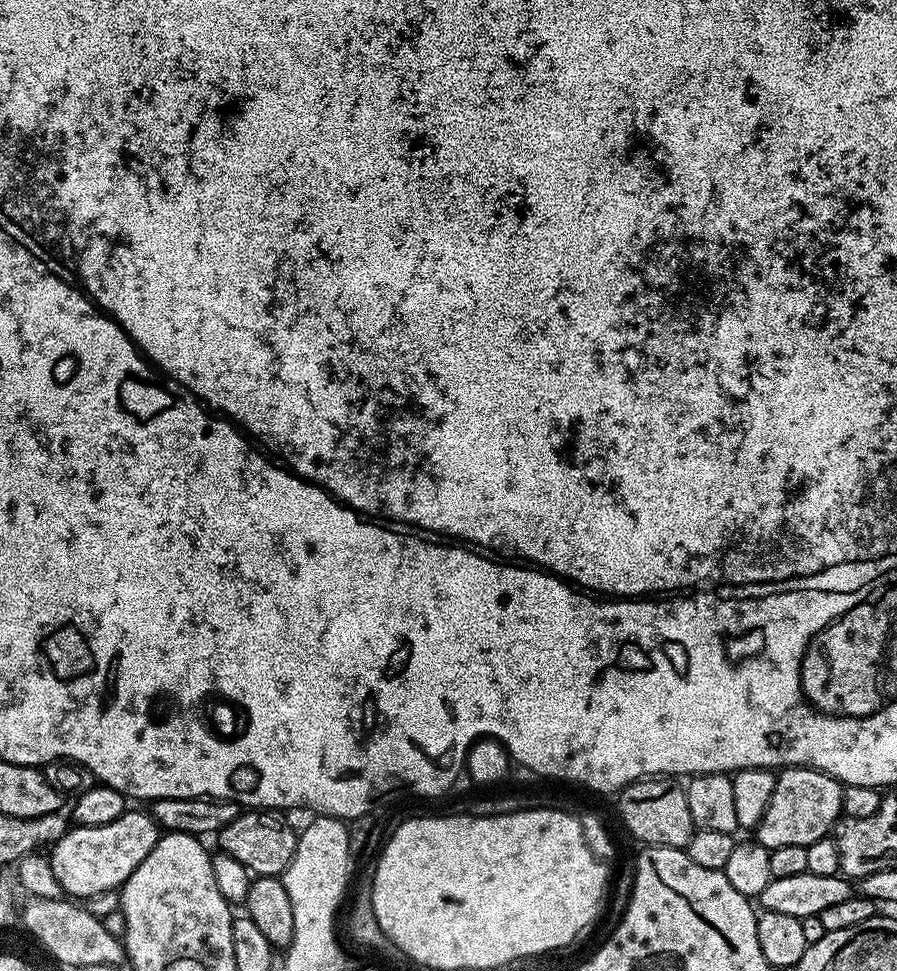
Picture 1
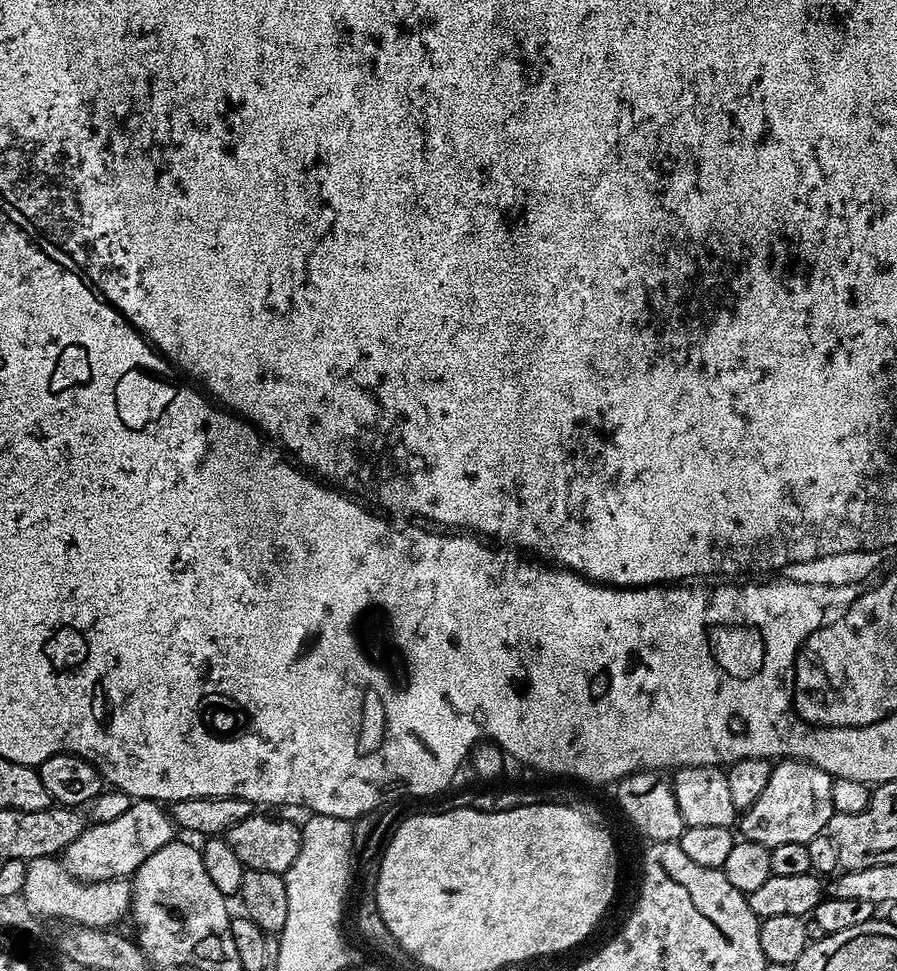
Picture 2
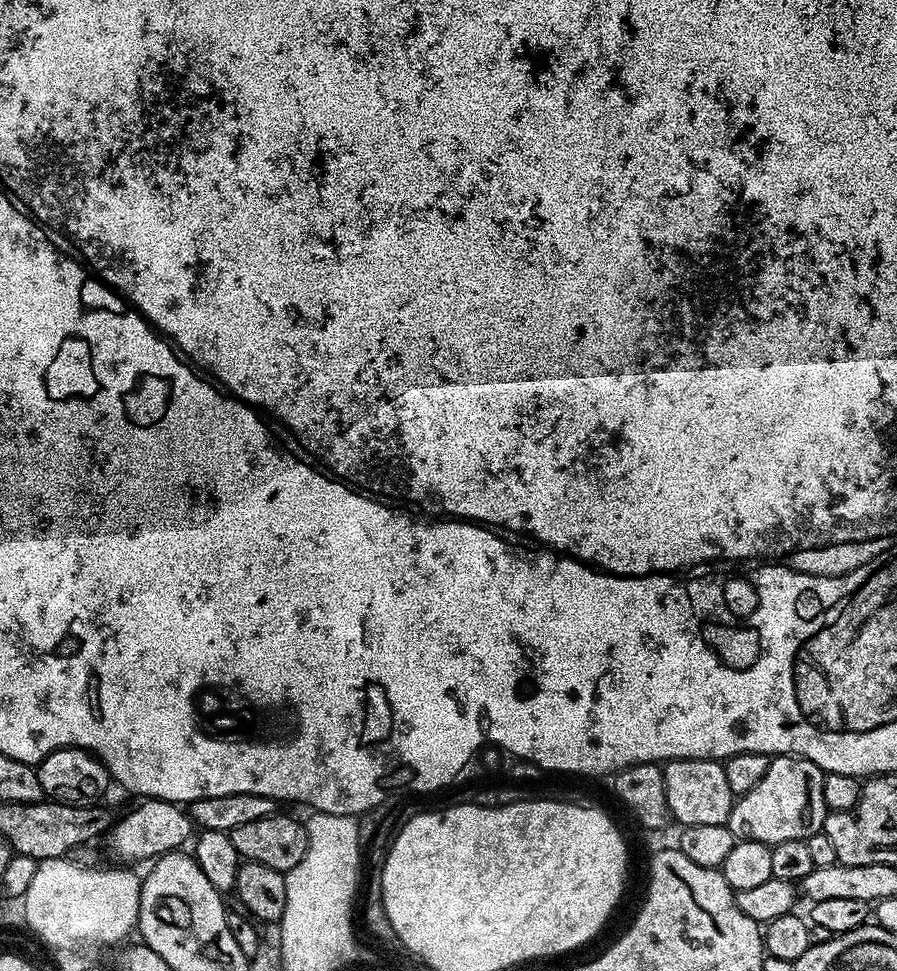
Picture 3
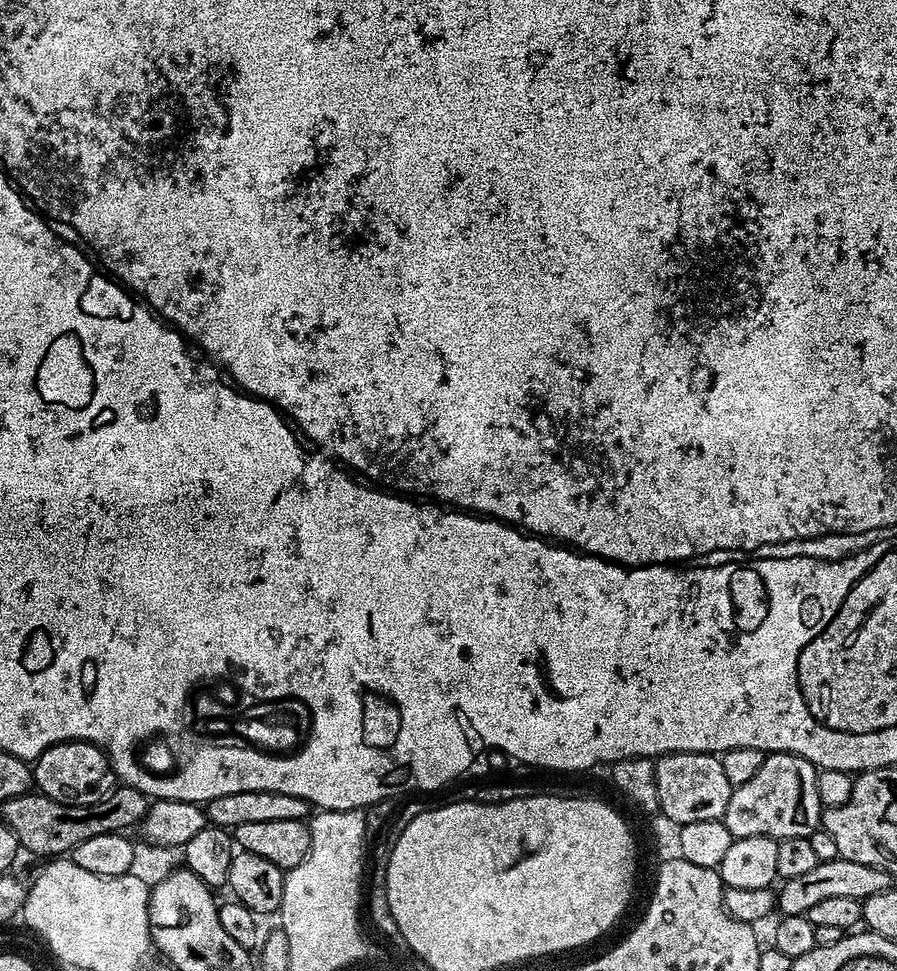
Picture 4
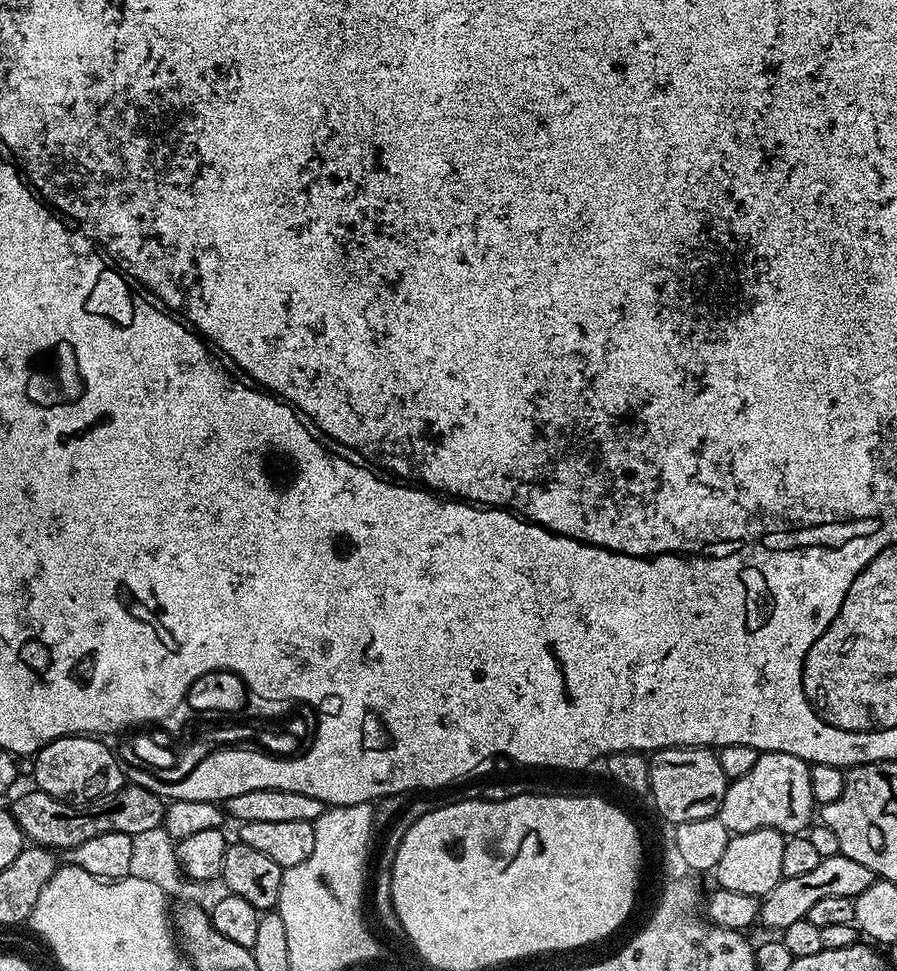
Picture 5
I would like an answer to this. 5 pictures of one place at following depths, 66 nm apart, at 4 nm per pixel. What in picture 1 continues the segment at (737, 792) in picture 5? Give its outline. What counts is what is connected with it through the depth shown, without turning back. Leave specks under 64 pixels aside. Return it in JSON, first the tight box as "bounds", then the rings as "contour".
{"bounds":[754,768,844,849],"contour":[[[786,768],[776,777],[774,798],[770,798],[770,806],[766,806],[766,814],[760,825],[754,829],[755,839],[766,849],[778,846],[802,846],[818,842],[835,829],[844,811],[844,788],[839,780],[819,772],[817,768]]]}

